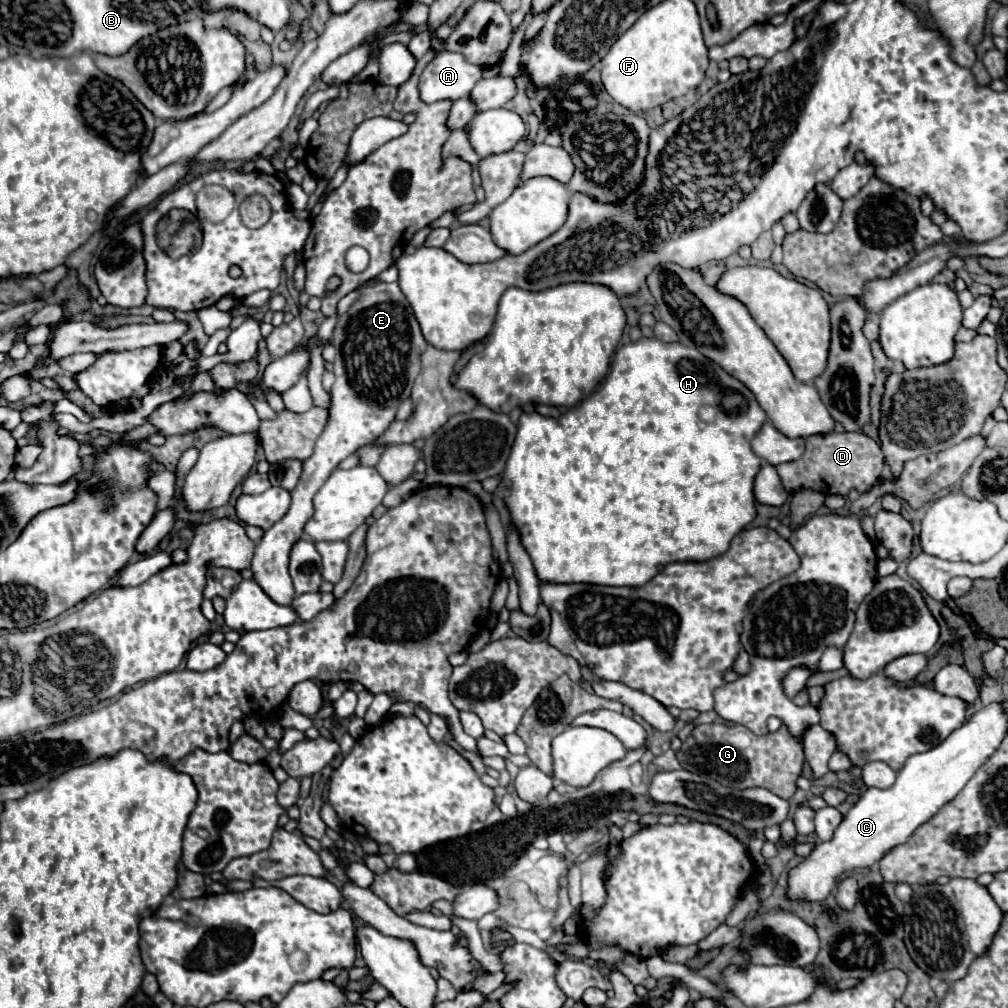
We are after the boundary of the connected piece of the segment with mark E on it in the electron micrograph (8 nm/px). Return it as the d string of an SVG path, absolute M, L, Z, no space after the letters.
M380 282L366 288L350 310L338 318L332 346L336 348L336 382L330 390L332 402L328 424L316 440L314 454L304 460L300 482L294 492L290 492L292 504L288 514L264 532L252 560L254 580L272 600L278 600L278 604L290 604L294 600L294 586L288 574L288 554L294 542L302 538L304 524L314 512L312 498L344 458L378 438L390 426L402 398L410 396L412 384L420 372L422 350L426 350L428 344L398 282Z

